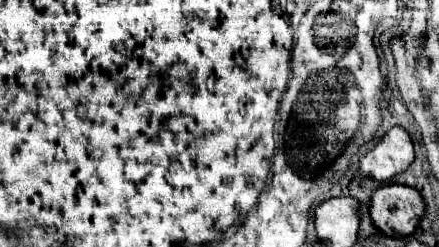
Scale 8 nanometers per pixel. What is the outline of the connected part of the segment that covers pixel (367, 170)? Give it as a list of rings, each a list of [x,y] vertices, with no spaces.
[[[395,126],[361,158],[361,174],[377,182],[389,182],[397,174],[403,174],[413,160],[415,152],[409,134],[401,126]]]

